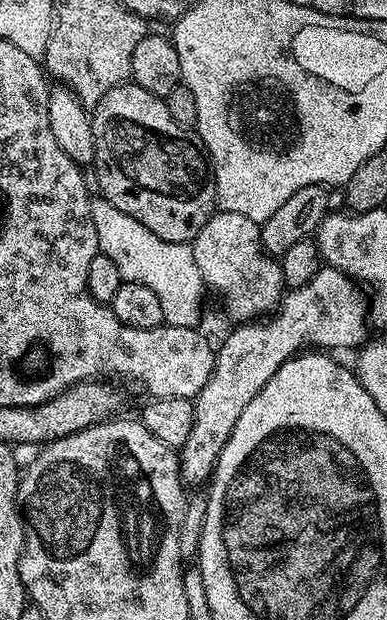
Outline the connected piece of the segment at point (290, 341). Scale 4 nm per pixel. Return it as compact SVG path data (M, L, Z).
M323 265L322 269L316 272L316 276L308 280L308 284L295 290L287 289L282 295L282 301L265 320L235 325L233 327L235 330L223 340L222 347L220 345L217 347L212 376L208 376L208 384L204 384L204 388L200 388L198 397L193 399L192 432L188 432L188 440L184 440L178 460L183 483L193 488L201 482L203 485L210 480L220 452L224 444L228 444L228 436L232 436L232 428L236 428L236 420L240 420L240 412L244 412L244 408L252 404L256 392L260 392L260 388L264 388L268 380L272 380L272 376L289 358L293 358L303 348L318 347L326 352L357 351L367 341L366 326L368 327L368 298L363 287L335 266L328 265Z

